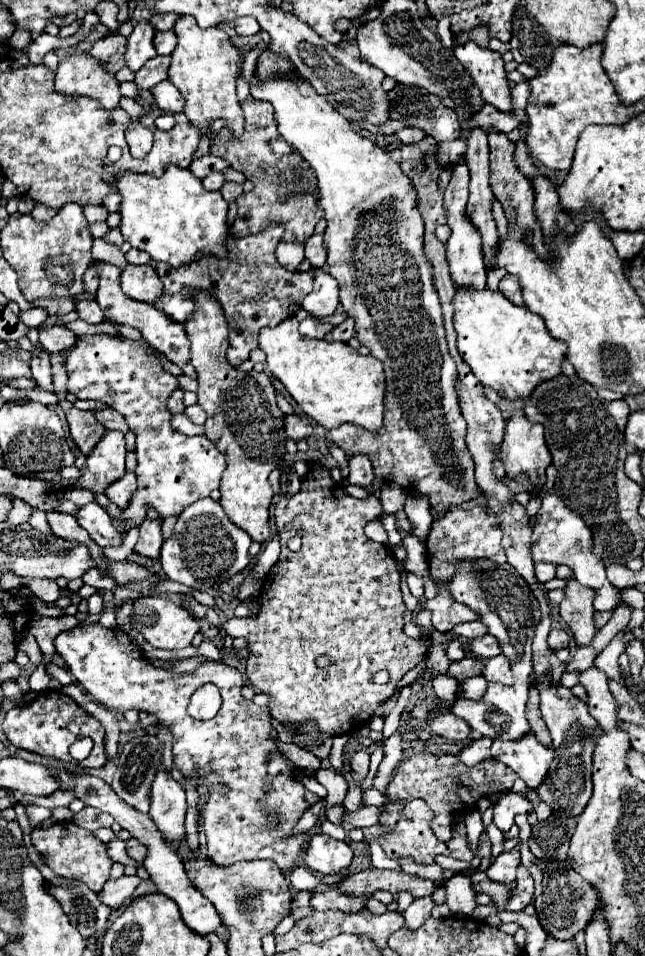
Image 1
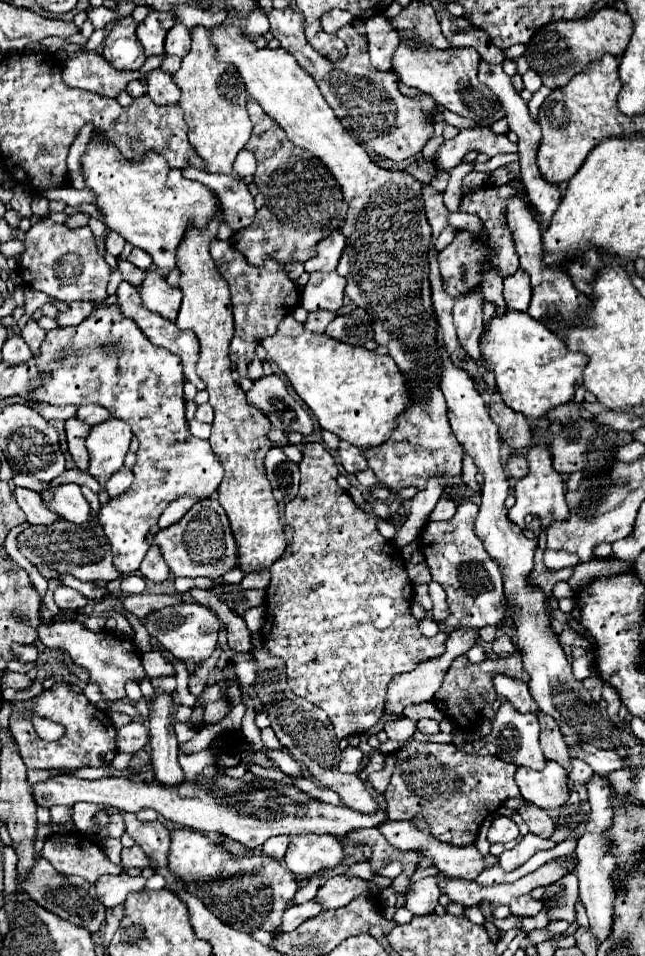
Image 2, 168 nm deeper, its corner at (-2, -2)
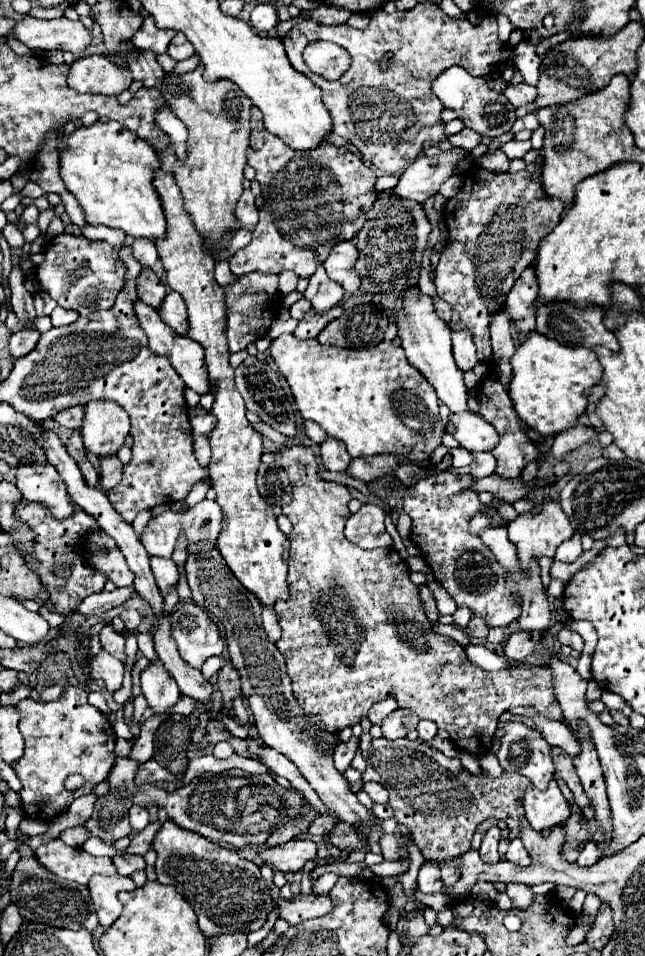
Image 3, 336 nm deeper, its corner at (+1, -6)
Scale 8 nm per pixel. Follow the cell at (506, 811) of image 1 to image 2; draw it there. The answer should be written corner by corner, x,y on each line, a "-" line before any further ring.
508,817
494,819
492,825
490,825
490,829
488,829
488,841
490,841
490,845
494,845
494,843
510,843
518,835
520,835
518,825
512,819
508,819

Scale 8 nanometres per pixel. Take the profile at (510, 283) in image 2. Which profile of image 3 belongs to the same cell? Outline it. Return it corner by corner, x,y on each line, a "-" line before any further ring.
527,267
507,293
505,301
505,311
509,313
519,331
519,341
523,341
523,335
535,331
535,299
537,299
535,271
533,267

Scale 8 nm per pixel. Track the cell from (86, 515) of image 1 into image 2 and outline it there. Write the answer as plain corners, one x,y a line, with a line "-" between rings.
76,483
52,485
44,491
40,491
40,497
50,511
54,511
58,517
62,517
70,523
82,525
92,519
90,505
84,499
84,495

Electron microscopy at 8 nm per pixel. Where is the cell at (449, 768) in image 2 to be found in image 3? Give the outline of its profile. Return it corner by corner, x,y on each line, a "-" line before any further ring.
381,737
381,739
373,739
373,745
371,745
369,755
367,755
367,779
365,779
365,773
363,773
363,781
377,781
377,783
381,783
381,785
389,791
389,805
391,805
391,809
393,809
393,813
395,813
397,823
409,827
413,841
417,843
417,847
423,851
423,855
425,855
427,859
443,859
443,861
445,861
445,859
453,859
453,857
461,855
463,851
469,851
469,849
471,849
471,837
473,837
477,825
483,823
487,817
497,817
497,819
505,821
508,829
511,829
511,833
509,833
508,836
509,839
515,839
515,837
519,835
521,819
525,817
525,815
523,815
523,803
521,803
521,801
523,801
523,791
525,791
525,787
527,787
527,783
529,783
527,777
523,777
523,775
519,775
519,773
503,773
501,777
491,777
491,775
487,775
487,773
473,775
473,773
469,773
469,771
461,765
459,757
453,757
453,759
451,759
451,757
443,755
441,751
437,751
437,749
433,749
433,747
419,745
419,743
409,741
409,739
397,739
397,741
389,741
389,739
383,739
383,737

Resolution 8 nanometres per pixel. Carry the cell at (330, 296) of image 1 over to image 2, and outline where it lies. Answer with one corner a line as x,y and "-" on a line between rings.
312,273
302,289
302,307
306,311
338,311
344,305
346,279
334,273

